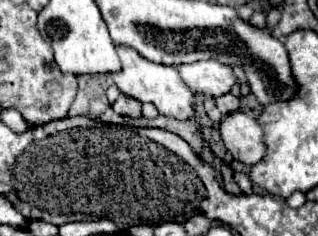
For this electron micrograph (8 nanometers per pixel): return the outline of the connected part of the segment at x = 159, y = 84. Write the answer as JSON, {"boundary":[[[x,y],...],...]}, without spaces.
{"boundary":[[[118,46],[118,56],[122,60],[122,72],[112,74],[112,80],[122,94],[136,98],[140,102],[154,104],[158,108],[158,112],[164,114],[164,116],[172,116],[172,118],[178,118],[178,120],[192,120],[196,116],[194,94],[182,82],[178,70],[174,66],[150,62],[150,60],[142,58],[134,48],[128,48],[128,46]]]}

